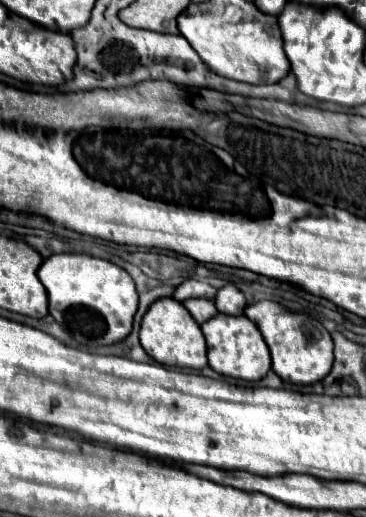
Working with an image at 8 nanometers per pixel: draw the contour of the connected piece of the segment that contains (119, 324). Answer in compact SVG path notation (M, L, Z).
M52 255L38 269L38 277L48 291L50 315L74 335L82 347L112 345L124 341L132 331L132 319L138 309L138 295L132 277L108 263L90 255Z

